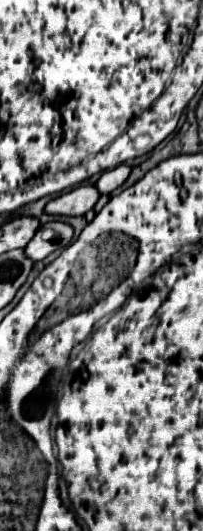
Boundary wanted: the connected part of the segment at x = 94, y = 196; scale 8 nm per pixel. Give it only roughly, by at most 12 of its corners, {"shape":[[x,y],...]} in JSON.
{"shape":[[80,185],[46,205],[50,215],[82,215],[100,199],[94,185]]}

